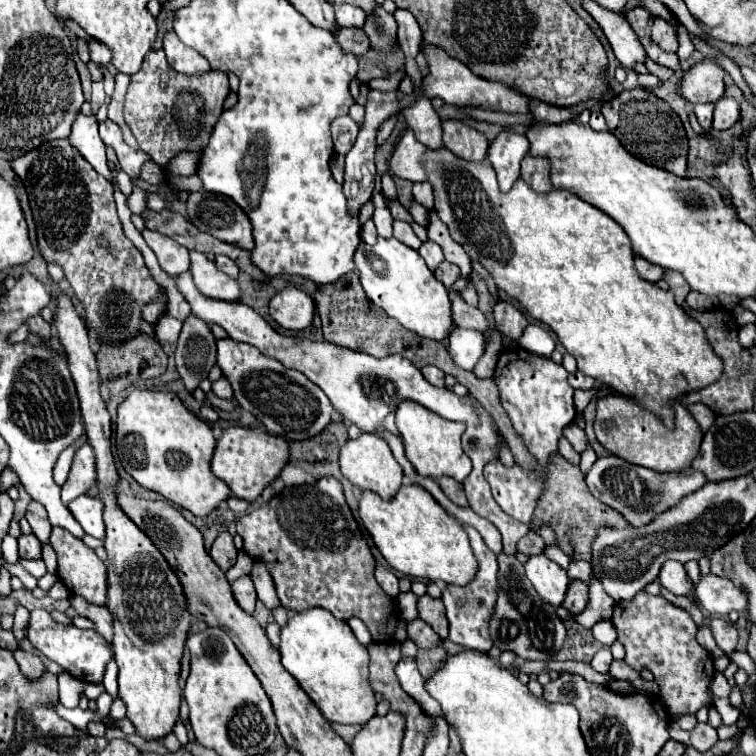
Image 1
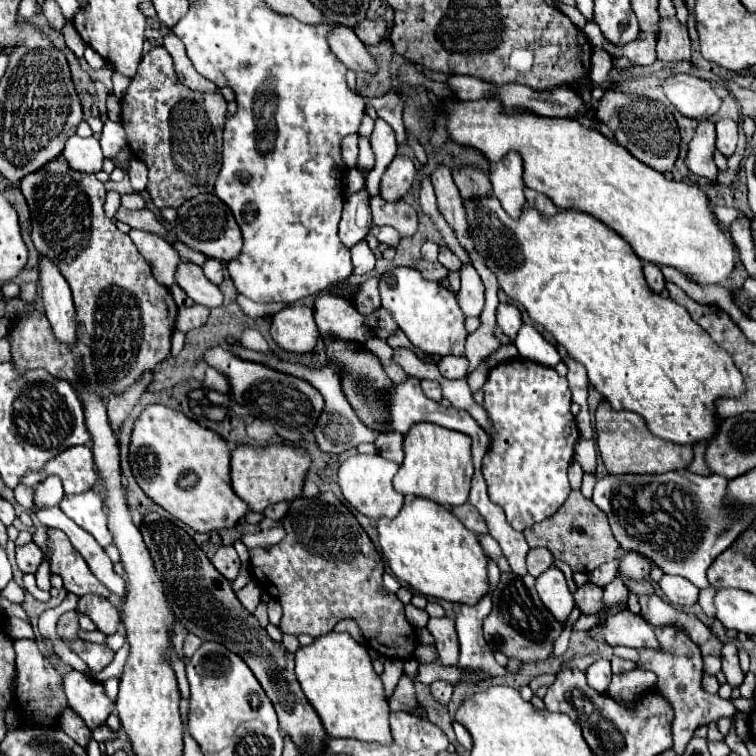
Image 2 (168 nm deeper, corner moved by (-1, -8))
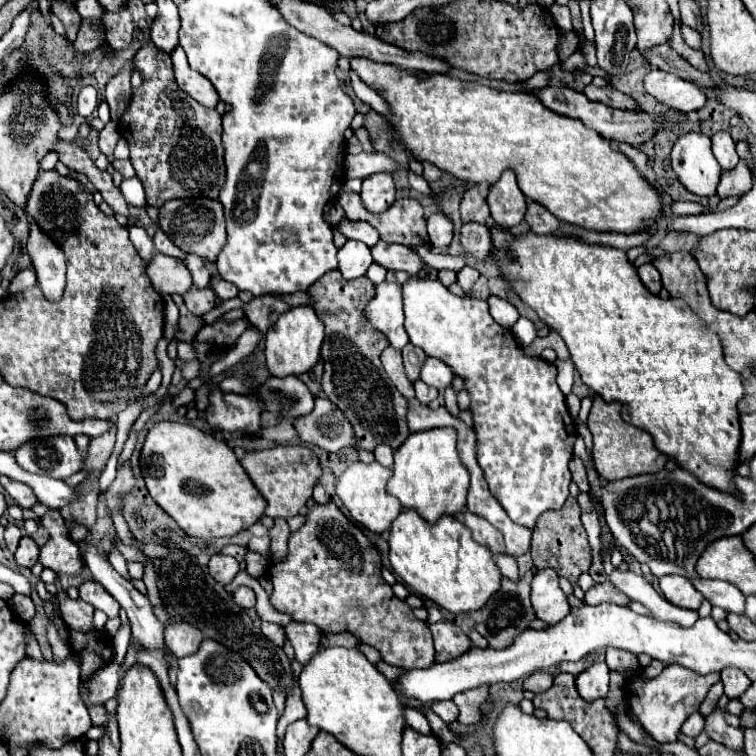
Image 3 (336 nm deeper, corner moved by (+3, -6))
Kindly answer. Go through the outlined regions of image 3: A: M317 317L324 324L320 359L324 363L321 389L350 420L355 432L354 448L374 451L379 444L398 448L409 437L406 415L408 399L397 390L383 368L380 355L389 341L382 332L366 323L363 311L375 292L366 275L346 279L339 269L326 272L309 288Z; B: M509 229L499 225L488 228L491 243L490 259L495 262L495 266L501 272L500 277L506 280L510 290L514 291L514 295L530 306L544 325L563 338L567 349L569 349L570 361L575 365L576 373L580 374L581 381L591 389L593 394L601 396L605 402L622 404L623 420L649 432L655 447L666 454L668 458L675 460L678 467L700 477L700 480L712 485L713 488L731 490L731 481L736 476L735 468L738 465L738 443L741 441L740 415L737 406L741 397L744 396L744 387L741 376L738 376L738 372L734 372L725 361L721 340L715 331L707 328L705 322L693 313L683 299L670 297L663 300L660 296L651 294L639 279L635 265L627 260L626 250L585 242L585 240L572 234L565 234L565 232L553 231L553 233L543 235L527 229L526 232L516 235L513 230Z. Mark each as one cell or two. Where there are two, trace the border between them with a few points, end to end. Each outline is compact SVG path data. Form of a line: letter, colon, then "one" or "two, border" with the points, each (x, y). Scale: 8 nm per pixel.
A: one
B: one

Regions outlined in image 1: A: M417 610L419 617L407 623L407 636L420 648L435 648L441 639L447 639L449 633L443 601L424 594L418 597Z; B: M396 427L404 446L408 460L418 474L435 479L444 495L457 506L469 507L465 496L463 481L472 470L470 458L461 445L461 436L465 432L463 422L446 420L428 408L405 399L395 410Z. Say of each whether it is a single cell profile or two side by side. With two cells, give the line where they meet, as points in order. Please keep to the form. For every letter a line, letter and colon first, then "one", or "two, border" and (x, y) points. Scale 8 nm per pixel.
A: two, border (418, 617), (423, 619), (440, 639)
B: two, border (435, 479), (440, 475), (449, 475), (462, 483)

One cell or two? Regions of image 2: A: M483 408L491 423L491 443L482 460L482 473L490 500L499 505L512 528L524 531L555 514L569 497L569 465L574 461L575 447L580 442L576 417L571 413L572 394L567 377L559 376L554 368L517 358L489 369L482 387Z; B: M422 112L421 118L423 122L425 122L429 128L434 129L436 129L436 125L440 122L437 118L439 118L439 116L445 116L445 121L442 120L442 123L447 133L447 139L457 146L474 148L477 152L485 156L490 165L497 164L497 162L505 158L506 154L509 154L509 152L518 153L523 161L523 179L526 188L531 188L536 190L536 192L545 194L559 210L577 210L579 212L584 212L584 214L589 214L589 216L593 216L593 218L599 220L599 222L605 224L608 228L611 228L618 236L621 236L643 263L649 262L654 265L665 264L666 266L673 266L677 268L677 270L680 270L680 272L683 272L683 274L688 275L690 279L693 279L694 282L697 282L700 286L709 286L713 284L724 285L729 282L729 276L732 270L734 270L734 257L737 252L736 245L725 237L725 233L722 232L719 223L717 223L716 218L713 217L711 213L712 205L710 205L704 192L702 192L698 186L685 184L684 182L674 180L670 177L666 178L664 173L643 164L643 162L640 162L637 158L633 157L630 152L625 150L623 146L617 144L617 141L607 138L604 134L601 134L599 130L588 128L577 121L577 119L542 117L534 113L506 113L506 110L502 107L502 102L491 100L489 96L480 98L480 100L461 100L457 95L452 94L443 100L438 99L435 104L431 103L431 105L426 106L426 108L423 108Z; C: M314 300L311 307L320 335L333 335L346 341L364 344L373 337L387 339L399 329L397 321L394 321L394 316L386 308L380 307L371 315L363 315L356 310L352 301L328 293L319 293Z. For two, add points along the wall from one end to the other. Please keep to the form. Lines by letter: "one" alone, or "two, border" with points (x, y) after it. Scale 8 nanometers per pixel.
A: one
B: one
C: one

